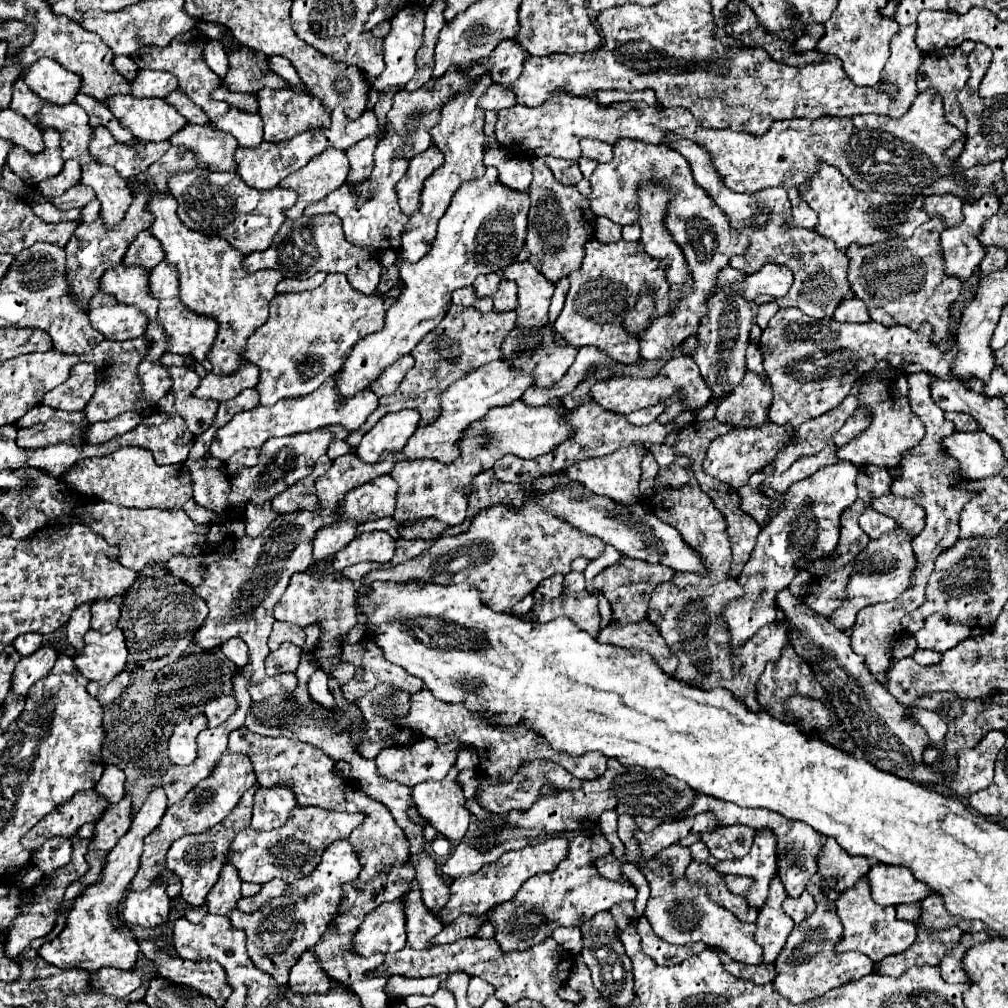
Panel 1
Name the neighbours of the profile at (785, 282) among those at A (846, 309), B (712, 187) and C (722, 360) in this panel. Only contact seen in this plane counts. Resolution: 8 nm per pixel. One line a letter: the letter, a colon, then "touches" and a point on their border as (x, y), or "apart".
A: apart
B: touches (769, 294)
C: touches (741, 294)

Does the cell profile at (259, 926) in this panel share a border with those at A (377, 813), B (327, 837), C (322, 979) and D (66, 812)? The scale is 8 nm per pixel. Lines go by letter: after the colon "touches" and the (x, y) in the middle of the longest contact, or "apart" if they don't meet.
A: touches (358, 855)
B: touches (320, 860)
C: touches (294, 963)
D: apart

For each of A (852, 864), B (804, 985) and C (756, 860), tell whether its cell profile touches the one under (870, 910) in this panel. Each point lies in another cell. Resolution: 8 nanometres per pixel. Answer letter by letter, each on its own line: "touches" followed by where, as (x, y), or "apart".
A: touches (854, 885)
B: touches (842, 936)
C: apart

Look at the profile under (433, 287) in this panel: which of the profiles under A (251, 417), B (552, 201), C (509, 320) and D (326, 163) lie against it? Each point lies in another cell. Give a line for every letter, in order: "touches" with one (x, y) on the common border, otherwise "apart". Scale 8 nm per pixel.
A: touches (342, 394)
B: touches (526, 217)
C: touches (432, 329)
D: apart

